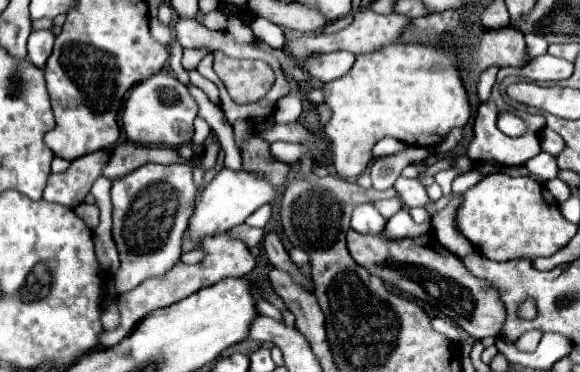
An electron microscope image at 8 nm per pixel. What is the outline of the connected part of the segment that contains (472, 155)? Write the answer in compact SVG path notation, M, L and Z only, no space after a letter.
M494 84L492 88L492 96L488 102L482 102L480 108L478 108L478 114L476 114L476 120L474 120L474 134L472 134L472 140L468 144L468 152L466 156L472 160L472 162L486 162L486 160L494 160L498 162L500 166L524 166L524 162L528 162L530 158L534 158L536 154L540 154L540 132L546 122L544 118L532 118L532 116L520 116L526 126L528 126L528 132L518 136L518 138L512 138L512 136L506 136L498 130L496 126L496 120L498 120L498 114L502 110L498 110L498 84Z

